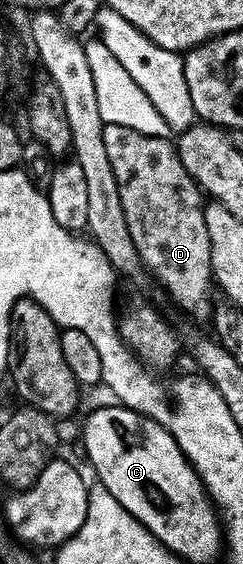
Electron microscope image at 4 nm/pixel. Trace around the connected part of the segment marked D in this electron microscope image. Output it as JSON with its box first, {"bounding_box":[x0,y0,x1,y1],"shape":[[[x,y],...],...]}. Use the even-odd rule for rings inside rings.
{"bounding_box":[104,123,215,320],"shape":[[[105,123],[104,147],[116,175],[120,189],[120,205],[124,206],[124,218],[128,221],[128,233],[136,245],[136,253],[142,259],[142,266],[151,271],[162,282],[170,299],[186,315],[194,319],[209,320],[212,315],[210,290],[215,290],[212,267],[212,245],[208,241],[208,227],[204,225],[204,197],[198,184],[184,169],[177,146],[169,138],[154,138],[124,125]]]}

